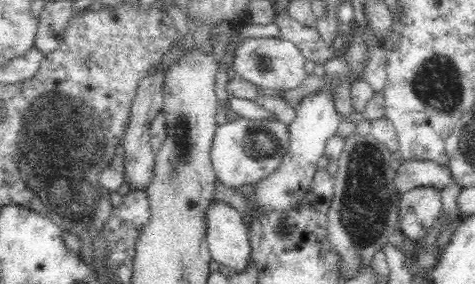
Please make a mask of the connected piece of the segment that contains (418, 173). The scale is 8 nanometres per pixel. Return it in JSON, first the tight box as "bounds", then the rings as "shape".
{"bounds":[393,158,451,194],"shape":[[[402,158],[401,165],[393,177],[393,186],[399,194],[415,187],[435,187],[443,189],[451,183],[450,168],[445,170],[431,161],[417,161]]]}

